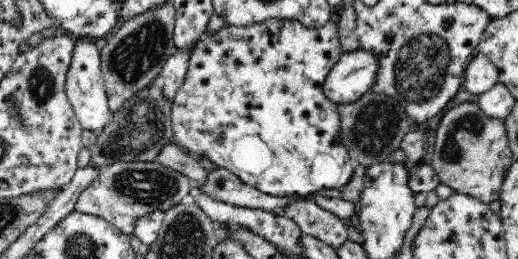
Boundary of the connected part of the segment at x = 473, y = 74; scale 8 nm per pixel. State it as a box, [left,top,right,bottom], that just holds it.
[463,52,498,95]

